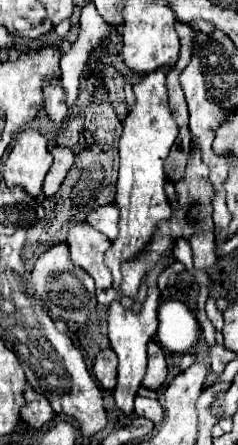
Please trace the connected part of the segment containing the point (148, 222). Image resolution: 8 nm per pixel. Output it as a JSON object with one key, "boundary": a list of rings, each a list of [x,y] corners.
{"boundary":[[[164,67],[152,73],[140,75],[138,83],[134,85],[134,97],[136,101],[124,121],[124,131],[120,137],[118,150],[119,170],[114,203],[120,207],[120,233],[118,233],[118,239],[112,241],[112,247],[108,249],[108,255],[106,255],[106,261],[110,265],[108,269],[112,271],[112,277],[114,277],[112,287],[116,289],[120,297],[122,297],[120,265],[134,259],[138,253],[142,253],[152,241],[152,235],[156,233],[158,223],[168,221],[172,217],[172,209],[164,191],[164,185],[166,185],[164,161],[178,135],[178,123],[168,105]]]}

